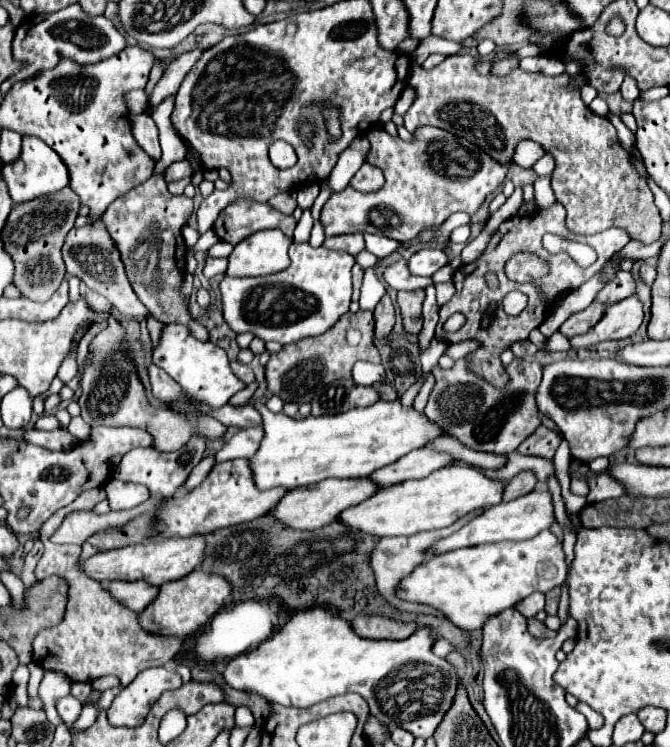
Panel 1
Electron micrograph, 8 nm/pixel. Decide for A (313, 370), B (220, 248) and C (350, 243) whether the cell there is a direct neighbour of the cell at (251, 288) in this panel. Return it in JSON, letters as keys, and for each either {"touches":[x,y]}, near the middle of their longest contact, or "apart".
{"A":{"touches":[318,334]},"B":"apart","C":{"touches":[338,250]}}

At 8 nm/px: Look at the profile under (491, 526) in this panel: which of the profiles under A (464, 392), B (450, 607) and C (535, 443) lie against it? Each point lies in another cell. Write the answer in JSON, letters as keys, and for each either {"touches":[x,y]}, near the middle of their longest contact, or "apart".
{"A":"apart","B":{"touches":[489,542]},"C":"apart"}

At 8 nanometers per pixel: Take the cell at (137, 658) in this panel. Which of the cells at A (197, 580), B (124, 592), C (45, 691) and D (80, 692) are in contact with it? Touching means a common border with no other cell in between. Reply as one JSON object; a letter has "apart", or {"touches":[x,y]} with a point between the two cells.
{"A":{"touches":[154,634]},"B":{"touches":[117,601]},"C":{"touches":[59,672]},"D":{"touches":[80,681]}}

